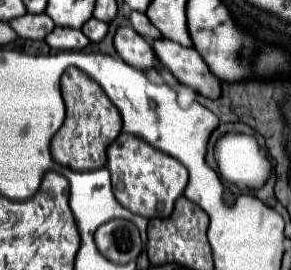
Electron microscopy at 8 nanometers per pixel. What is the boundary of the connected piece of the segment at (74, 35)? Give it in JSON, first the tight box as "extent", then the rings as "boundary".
{"extent":[45,28,89,50],"boundary":[[[55,28],[45,42],[57,50],[83,50],[89,44],[89,38],[75,28]]]}

